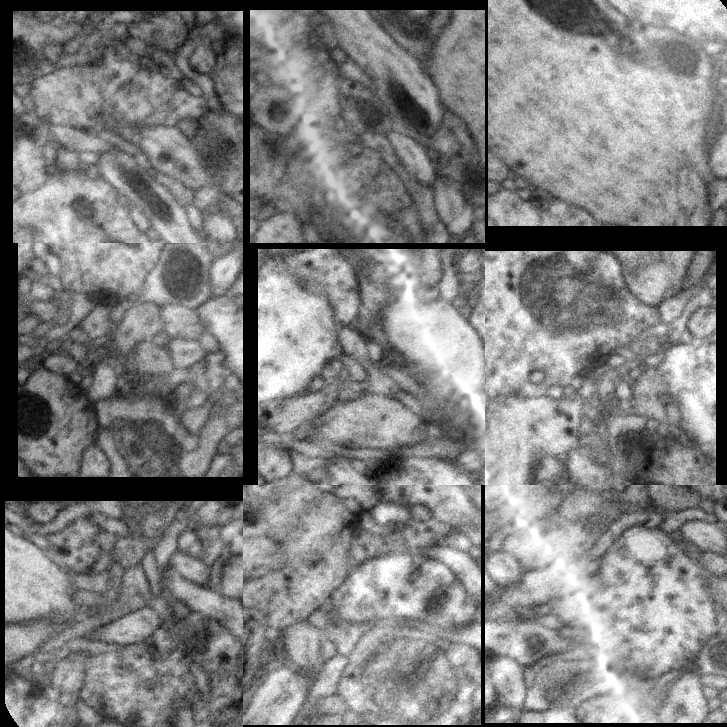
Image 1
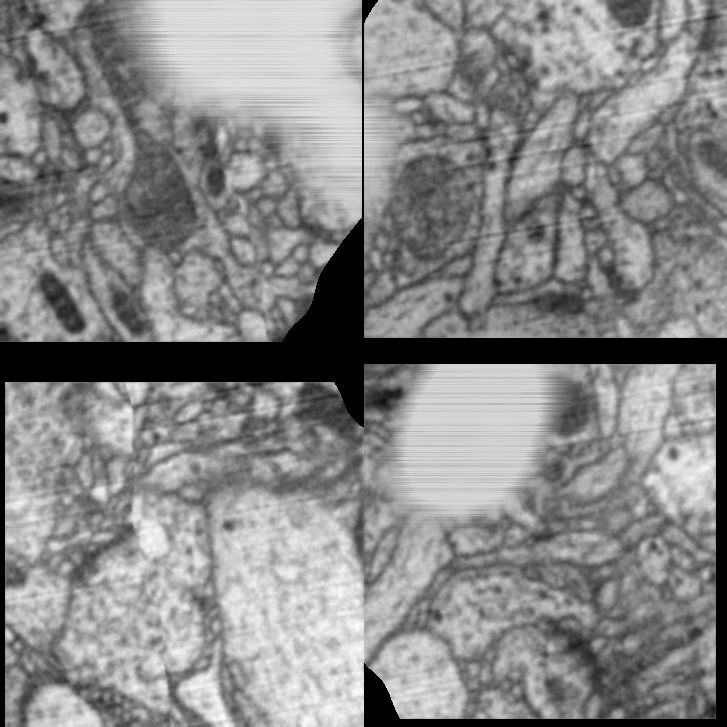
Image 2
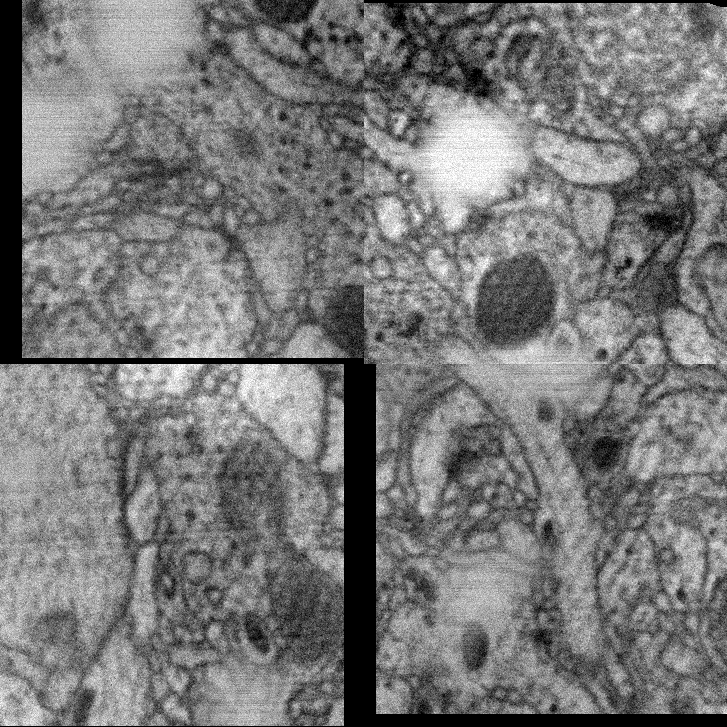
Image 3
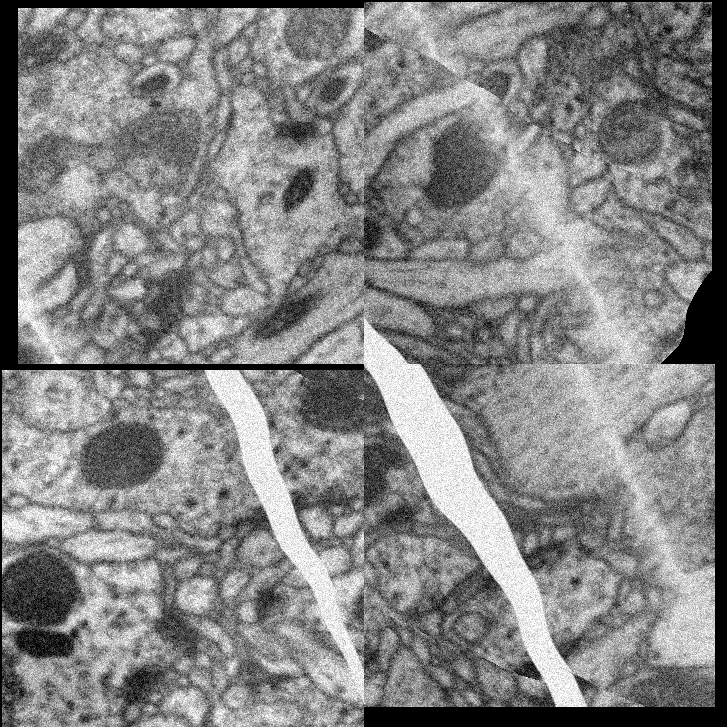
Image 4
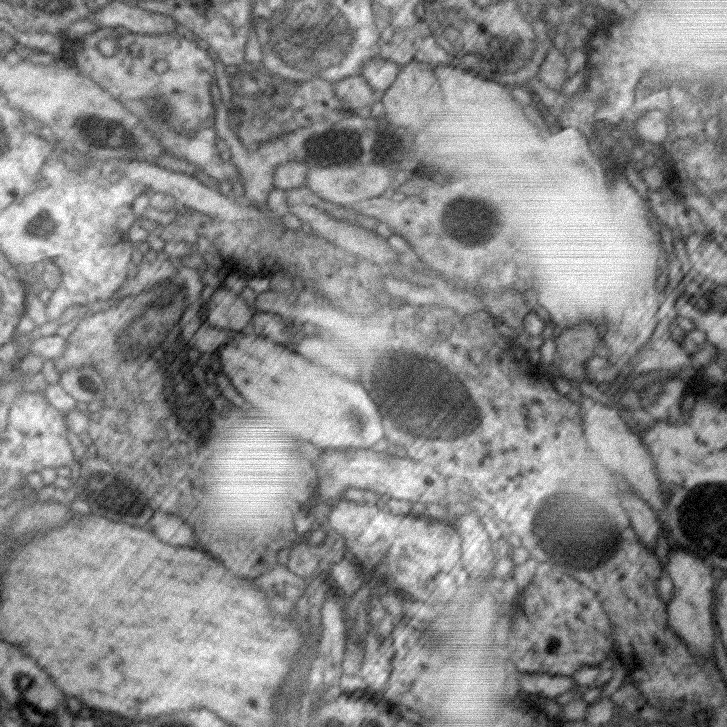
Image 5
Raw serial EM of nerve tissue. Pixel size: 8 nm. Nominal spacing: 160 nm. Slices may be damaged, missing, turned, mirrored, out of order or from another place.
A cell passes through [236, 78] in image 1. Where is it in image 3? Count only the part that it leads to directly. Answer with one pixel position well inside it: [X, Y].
[217, 675]

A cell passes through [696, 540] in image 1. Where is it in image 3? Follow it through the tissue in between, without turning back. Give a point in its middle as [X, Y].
[279, 44]

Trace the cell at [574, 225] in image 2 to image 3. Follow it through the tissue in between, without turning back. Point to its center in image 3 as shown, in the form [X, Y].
[454, 214]

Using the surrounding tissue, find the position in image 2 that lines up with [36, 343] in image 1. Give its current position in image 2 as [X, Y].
[622, 703]

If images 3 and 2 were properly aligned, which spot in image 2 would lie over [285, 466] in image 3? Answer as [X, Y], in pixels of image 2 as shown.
[104, 62]

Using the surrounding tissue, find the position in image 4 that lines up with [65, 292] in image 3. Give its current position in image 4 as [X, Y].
[413, 540]

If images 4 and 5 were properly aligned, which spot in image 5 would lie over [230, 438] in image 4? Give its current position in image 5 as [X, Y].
[499, 454]

